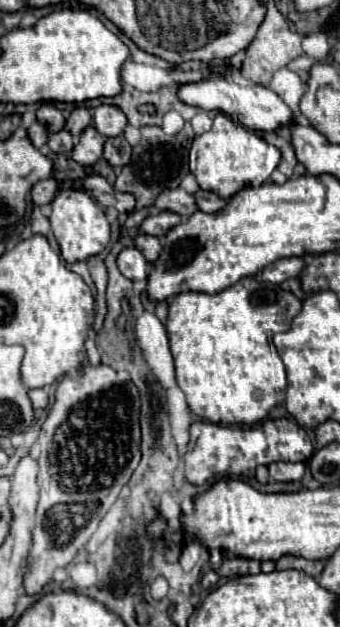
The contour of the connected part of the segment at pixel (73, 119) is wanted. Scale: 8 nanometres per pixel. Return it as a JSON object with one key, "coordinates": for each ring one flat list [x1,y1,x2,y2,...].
{"coordinates":[[79,106,79,108,75,108,75,110,71,112,71,116,69,116,67,124,65,124,65,130,71,132,73,138,79,138,79,134,81,134,87,126,91,126,91,112,89,112,87,108]]}

